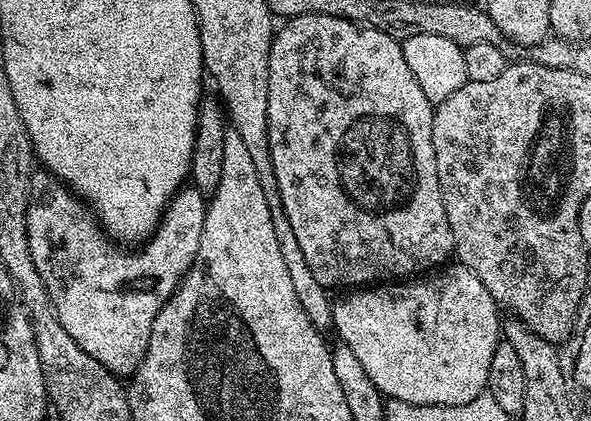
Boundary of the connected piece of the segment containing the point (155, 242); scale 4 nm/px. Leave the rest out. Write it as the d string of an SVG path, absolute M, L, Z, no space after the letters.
M36 170L28 179L26 242L30 242L30 258L34 258L34 266L38 274L42 274L42 282L46 282L50 302L54 302L58 322L62 322L66 334L70 334L82 351L90 354L90 358L98 361L113 376L131 378L138 370L146 354L154 318L158 318L162 306L166 306L183 282L184 275L192 269L198 254L198 242L202 242L202 222L205 218L205 193L185 186L168 204L155 232L135 250L129 250L100 227L91 208L57 176L47 170Z

